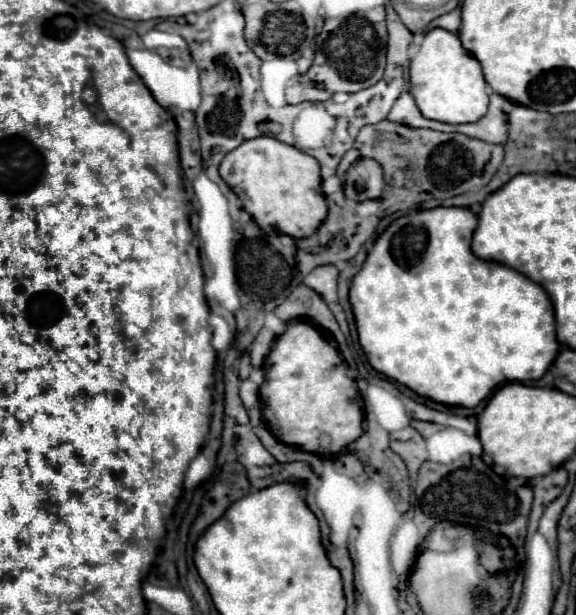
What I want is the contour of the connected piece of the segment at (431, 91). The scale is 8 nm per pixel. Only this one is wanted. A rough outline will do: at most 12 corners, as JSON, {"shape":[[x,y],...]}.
{"shape":[[434,28],[410,62],[424,118],[464,124],[488,84],[458,34]]}

